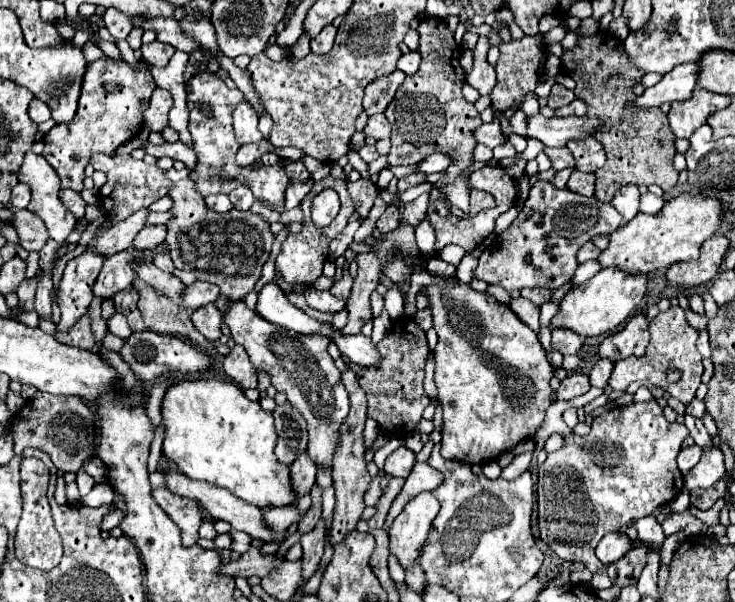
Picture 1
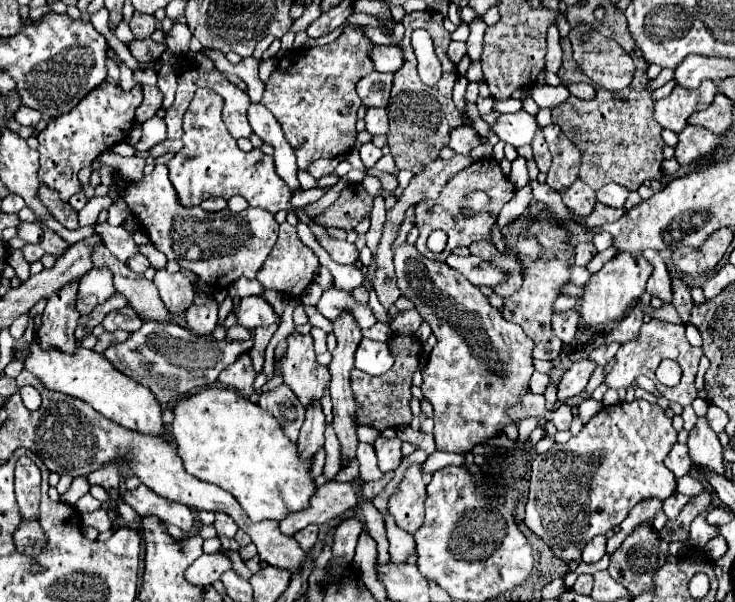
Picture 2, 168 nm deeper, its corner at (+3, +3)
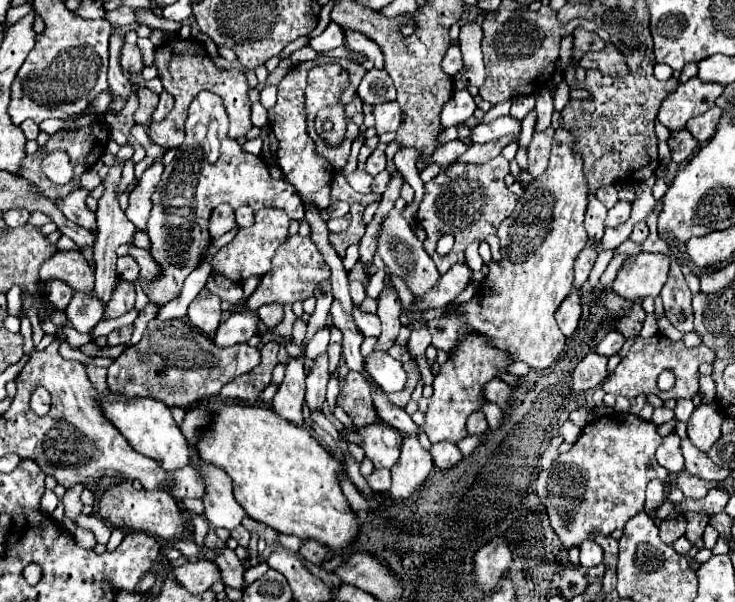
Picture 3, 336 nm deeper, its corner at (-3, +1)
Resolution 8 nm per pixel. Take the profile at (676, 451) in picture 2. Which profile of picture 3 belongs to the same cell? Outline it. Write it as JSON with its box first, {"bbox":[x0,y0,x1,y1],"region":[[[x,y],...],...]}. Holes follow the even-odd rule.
{"bbox":[657,434,683,474],"region":[[[669,434],[663,440],[663,446],[659,446],[657,450],[659,464],[673,474],[683,470],[683,452],[679,450],[679,446],[681,446],[681,438],[677,434]]]}

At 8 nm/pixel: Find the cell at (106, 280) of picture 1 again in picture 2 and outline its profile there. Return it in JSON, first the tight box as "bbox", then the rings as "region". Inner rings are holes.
{"bbox":[77,268,115,314],"region":[[[91,268],[85,276],[79,280],[79,290],[77,290],[77,310],[79,314],[89,314],[97,304],[105,302],[109,296],[115,294],[113,288],[113,278],[105,268]]]}

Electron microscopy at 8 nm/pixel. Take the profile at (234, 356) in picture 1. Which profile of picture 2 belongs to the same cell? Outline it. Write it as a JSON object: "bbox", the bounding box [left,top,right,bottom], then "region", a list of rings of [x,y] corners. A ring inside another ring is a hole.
{"bbox":[217,354,257,396],"region":[[[249,354],[241,356],[241,360],[237,360],[237,364],[231,364],[229,368],[225,368],[225,372],[221,372],[217,384],[221,388],[231,388],[237,390],[241,396],[251,396],[253,390],[253,380],[255,380],[257,372],[251,366],[251,358]]]}

